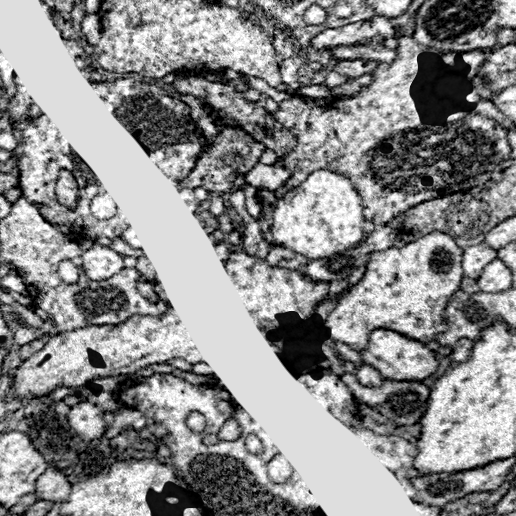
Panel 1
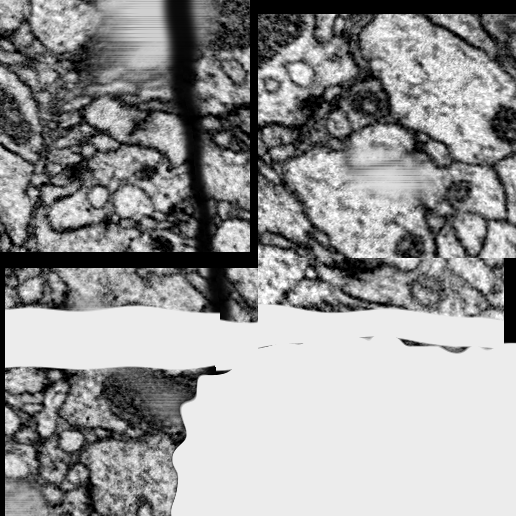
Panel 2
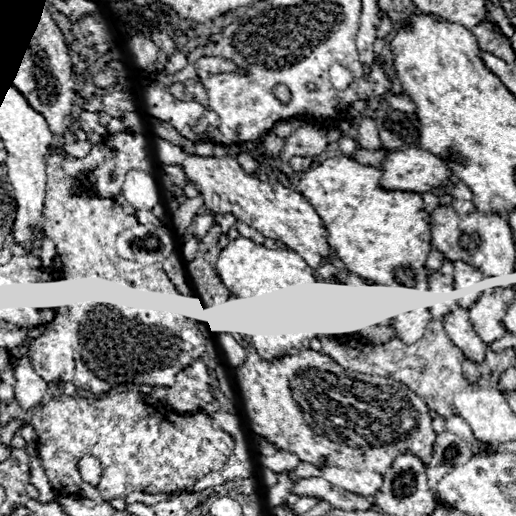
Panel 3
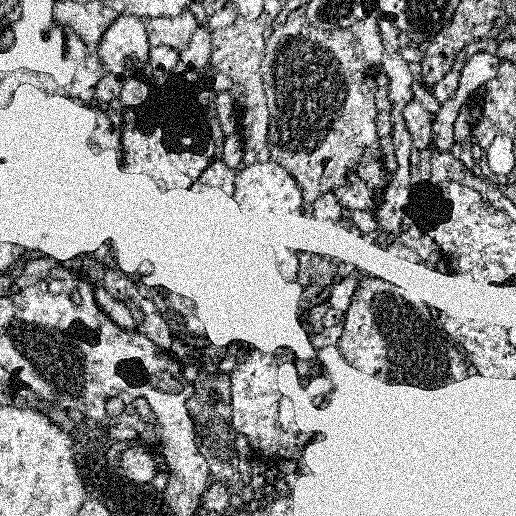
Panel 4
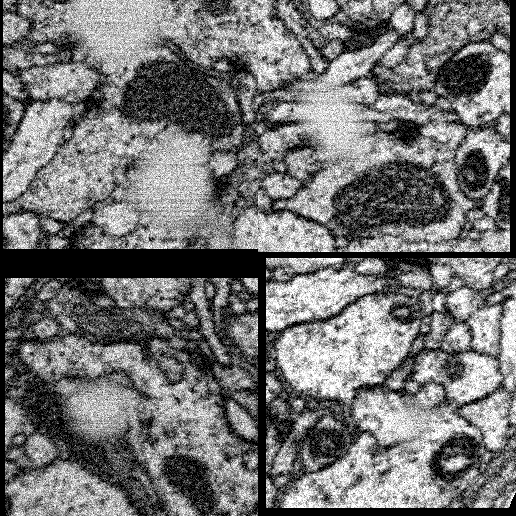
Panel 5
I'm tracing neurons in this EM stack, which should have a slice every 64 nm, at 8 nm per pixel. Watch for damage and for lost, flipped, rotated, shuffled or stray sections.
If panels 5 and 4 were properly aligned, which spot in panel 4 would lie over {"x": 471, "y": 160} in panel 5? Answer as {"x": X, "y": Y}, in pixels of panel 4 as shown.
{"x": 341, "y": 15}

